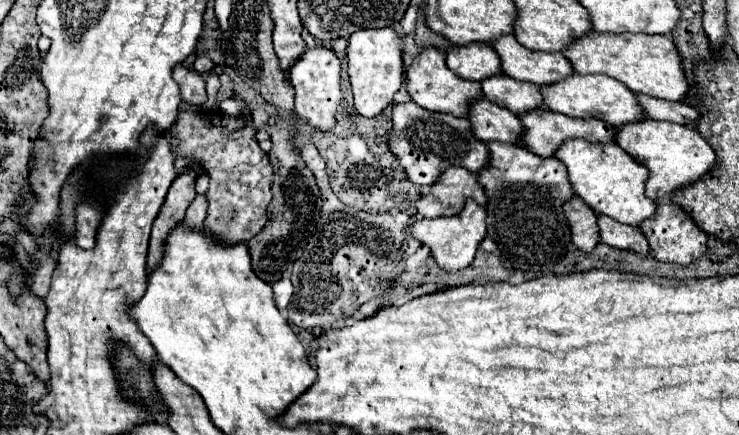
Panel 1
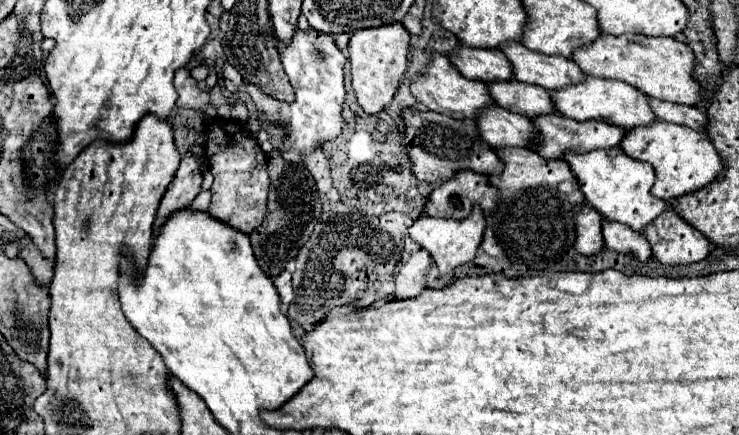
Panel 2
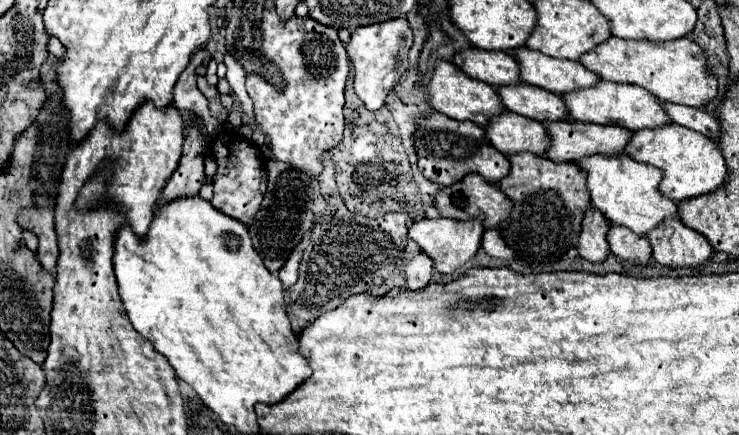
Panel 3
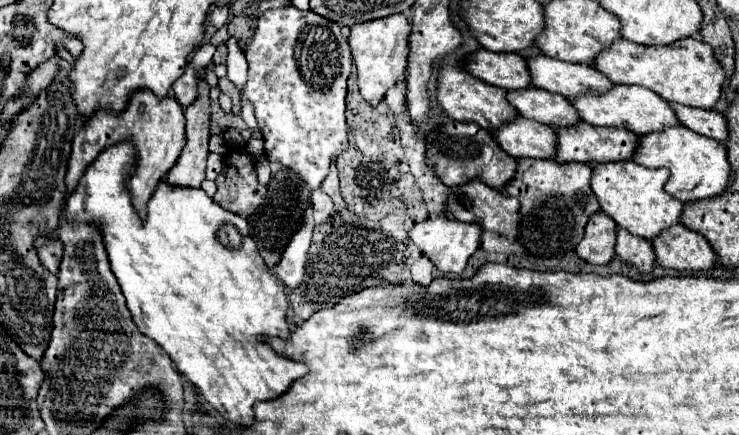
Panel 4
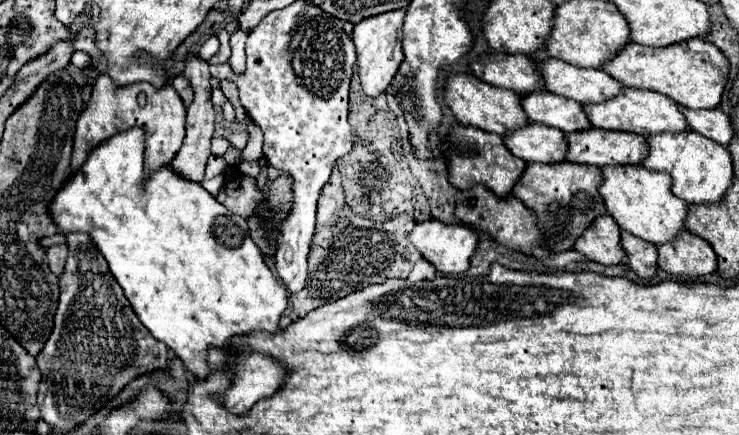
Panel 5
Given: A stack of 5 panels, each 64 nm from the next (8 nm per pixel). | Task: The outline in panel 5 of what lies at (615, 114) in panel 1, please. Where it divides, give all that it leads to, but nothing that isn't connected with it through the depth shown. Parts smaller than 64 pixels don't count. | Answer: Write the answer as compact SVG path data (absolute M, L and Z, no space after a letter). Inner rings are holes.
M624 88L622 94L608 102L600 102L594 106L584 106L588 118L592 120L592 126L604 128L604 130L624 130L624 132L634 132L640 136L654 136L662 132L672 132L680 134L690 130L686 116L680 112L680 106L672 102L666 94L652 92L652 90L636 90L636 88Z

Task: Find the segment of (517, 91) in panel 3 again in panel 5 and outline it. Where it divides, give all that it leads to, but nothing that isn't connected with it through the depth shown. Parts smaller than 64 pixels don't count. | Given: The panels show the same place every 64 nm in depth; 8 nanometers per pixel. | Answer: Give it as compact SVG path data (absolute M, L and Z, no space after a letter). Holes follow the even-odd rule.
M534 92L532 96L522 98L522 108L526 110L532 122L540 122L544 126L552 126L562 130L564 134L590 130L592 124L582 108L582 104L562 98L552 92Z

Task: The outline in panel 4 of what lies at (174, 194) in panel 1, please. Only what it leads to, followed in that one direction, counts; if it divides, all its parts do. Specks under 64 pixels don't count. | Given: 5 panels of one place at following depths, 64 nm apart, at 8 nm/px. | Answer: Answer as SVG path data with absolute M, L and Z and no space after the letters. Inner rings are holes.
M198 76L198 98L184 110L186 114L186 146L180 158L168 172L168 184L200 188L206 170L206 158L210 154L210 86L206 76Z

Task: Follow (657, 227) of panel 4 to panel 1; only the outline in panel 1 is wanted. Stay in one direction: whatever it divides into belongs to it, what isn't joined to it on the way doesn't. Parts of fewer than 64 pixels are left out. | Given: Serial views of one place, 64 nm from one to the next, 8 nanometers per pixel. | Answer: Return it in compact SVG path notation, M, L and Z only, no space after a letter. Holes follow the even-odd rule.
M576 138L564 142L556 150L556 158L566 164L574 192L596 214L606 214L628 226L640 226L644 220L654 216L658 204L644 194L648 168L634 162L618 144L590 144Z

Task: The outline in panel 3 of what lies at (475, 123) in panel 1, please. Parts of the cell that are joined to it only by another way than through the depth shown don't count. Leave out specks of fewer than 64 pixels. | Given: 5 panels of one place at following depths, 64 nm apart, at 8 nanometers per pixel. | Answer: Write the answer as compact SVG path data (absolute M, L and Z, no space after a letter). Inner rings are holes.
M504 112L496 116L484 130L490 144L506 156L520 152L544 156L550 148L550 134L544 124L514 112Z

